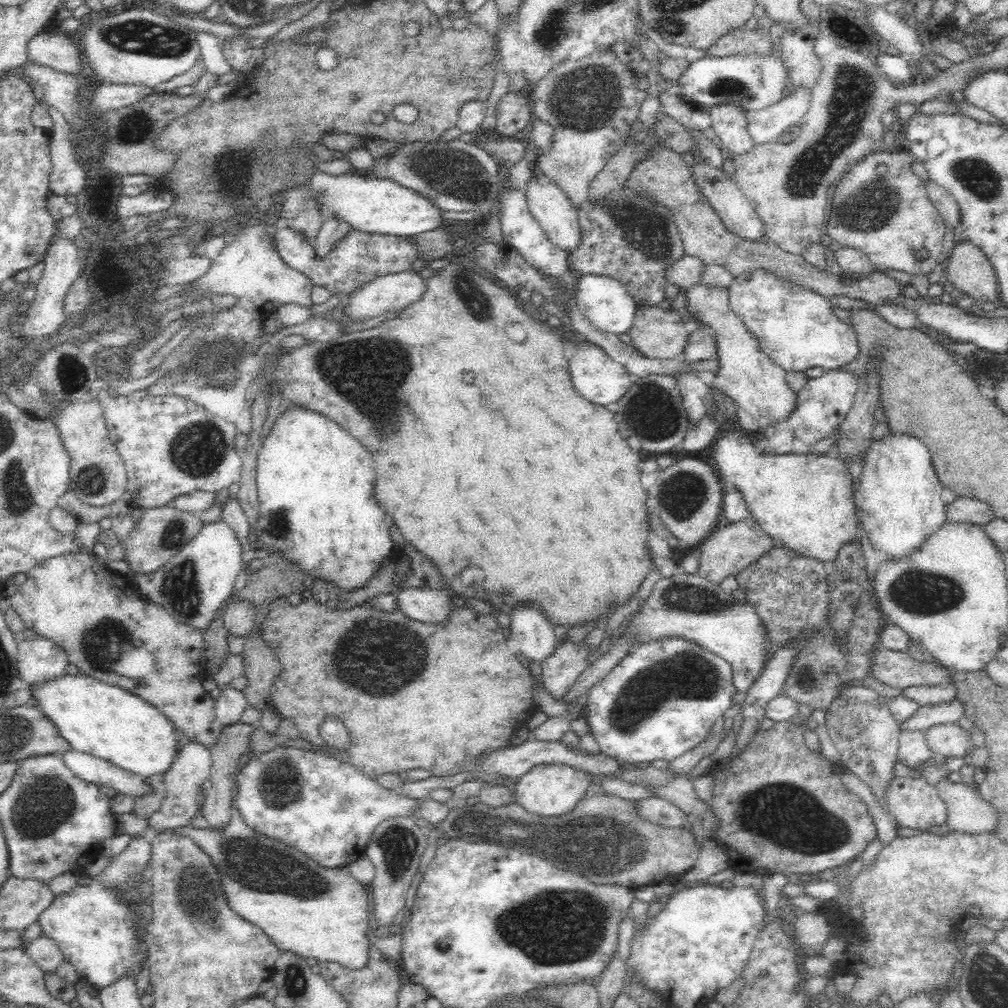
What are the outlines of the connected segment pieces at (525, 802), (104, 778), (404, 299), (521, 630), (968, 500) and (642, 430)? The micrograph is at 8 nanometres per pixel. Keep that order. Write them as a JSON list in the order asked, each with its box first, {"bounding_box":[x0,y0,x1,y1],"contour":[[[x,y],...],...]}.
[{"bounding_box":[513,767,591,817],"contour":[[[536,767],[530,772],[523,774],[520,777],[520,780],[518,779],[517,784],[514,786],[513,798],[514,802],[518,803],[521,807],[524,807],[524,810],[532,815],[540,817],[555,817],[572,812],[576,808],[576,805],[584,798],[584,796],[586,796],[586,788],[588,788],[590,784],[591,781],[586,773],[570,767]]]},{"bounding_box":[63,751,157,800],"contour":[[[79,751],[67,753],[63,758],[76,776],[98,786],[114,788],[118,795],[124,794],[136,800],[156,793],[157,788],[150,786],[148,777],[112,765],[100,758]]]},{"bounding_box":[342,271,430,316],"contour":[[[405,271],[395,274],[386,274],[380,278],[376,278],[370,285],[366,285],[359,293],[354,293],[350,300],[342,300],[346,304],[345,313],[351,316],[379,316],[388,311],[400,311],[416,304],[429,289],[428,282],[430,278],[426,279],[420,276],[418,272]]]},{"bounding_box":[508,607,559,666],"contour":[[[520,607],[518,610],[514,610],[511,620],[512,624],[508,629],[512,632],[510,638],[520,643],[518,655],[521,660],[525,663],[536,662],[536,664],[544,666],[544,662],[548,662],[548,658],[552,658],[552,654],[556,654],[559,647],[553,626],[546,621],[546,618],[538,610],[534,610],[532,607]]]},{"bounding_box":[945,496,995,525],"contour":[[[966,496],[958,497],[947,505],[945,517],[950,522],[975,522],[985,525],[995,517],[995,512],[985,500]]]},{"bounding_box":[628,374,695,455],"contour":[[[648,374],[637,381],[638,392],[629,400],[628,418],[640,436],[641,448],[648,452],[679,455],[684,451],[684,439],[695,422],[690,419],[683,405],[681,388],[674,375]]]}]

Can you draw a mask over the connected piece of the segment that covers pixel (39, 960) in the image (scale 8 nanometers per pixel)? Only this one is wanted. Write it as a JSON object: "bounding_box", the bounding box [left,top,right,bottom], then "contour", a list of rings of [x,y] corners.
{"bounding_box":[24,934,65,975],"contour":[[[44,934],[31,939],[24,950],[46,975],[56,975],[58,966],[65,960],[56,942]]]}

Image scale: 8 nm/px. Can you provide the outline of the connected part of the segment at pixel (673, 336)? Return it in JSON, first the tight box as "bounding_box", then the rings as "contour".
{"bounding_box":[627,305,690,359],"contour":[[[638,305],[633,325],[627,330],[632,343],[650,358],[682,359],[690,334],[678,311],[657,305]]]}

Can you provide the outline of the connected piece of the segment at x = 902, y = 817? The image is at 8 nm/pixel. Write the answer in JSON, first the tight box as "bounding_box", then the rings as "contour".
{"bounding_box":[888,777,948,832],"contour":[[[896,777],[888,794],[889,808],[904,827],[930,832],[947,824],[948,807],[938,789],[924,778]]]}

